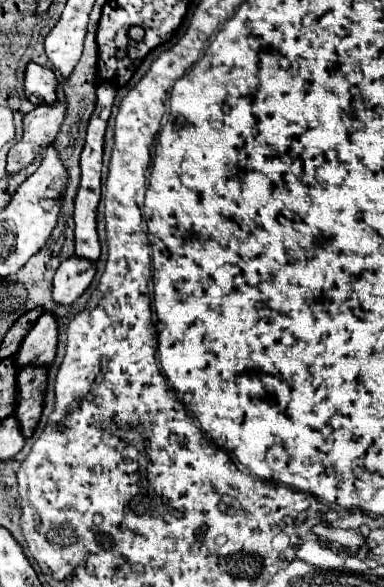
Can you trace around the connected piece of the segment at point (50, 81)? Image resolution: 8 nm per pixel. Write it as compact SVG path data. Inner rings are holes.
M27 64L25 68L25 96L33 104L53 104L57 94L55 94L57 78L55 74L39 64Z

